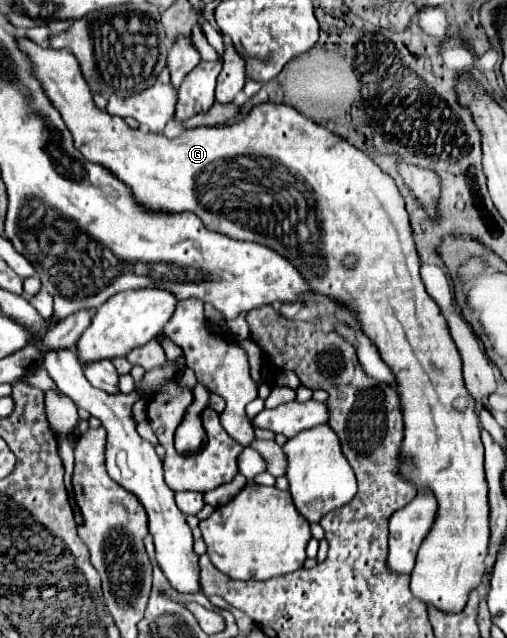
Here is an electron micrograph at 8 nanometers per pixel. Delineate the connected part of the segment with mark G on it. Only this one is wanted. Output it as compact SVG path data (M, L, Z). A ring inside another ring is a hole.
M19 37L19 47L23 49L23 53L27 53L31 65L33 65L33 75L41 81L43 89L47 91L47 97L51 99L51 103L55 105L55 109L61 113L67 129L71 131L73 139L75 139L75 147L79 147L79 151L85 155L87 161L91 163L99 163L103 165L107 171L111 171L117 179L121 179L121 183L125 183L131 191L131 195L135 195L135 201L145 207L147 211L163 211L163 213L183 213L183 211L191 211L195 213L203 225L209 231L217 231L217 233L225 233L233 239L241 239L241 241L255 241L261 245L267 245L271 249L275 249L277 253L281 253L285 259L289 259L301 273L303 277L309 281L309 285L329 297L335 297L343 303L347 303L351 309L355 309L359 313L359 321L363 331L371 337L371 341L377 345L379 355L383 357L383 361L391 367L391 371L397 377L397 385L399 385L399 395L401 395L401 407L403 407L403 421L405 421L405 439L403 439L403 459L409 459L409 465L403 465L401 471L415 481L417 489L431 489L437 497L439 503L439 511L437 511L437 519L435 525L431 529L431 533L427 535L427 539L423 541L419 555L417 555L417 565L411 573L411 593L421 599L423 603L431 603L441 611L461 611L463 605L469 599L469 593L479 587L483 573L485 573L485 557L487 557L487 549L489 549L489 503L487 503L487 481L485 481L485 471L483 471L483 443L481 443L481 425L479 425L479 417L475 413L475 401L473 397L467 393L465 383L463 383L463 373L461 373L461 357L459 351L449 335L449 327L445 317L439 311L439 305L427 295L421 275L419 275L419 255L415 251L415 243L411 237L411 225L409 225L409 215L405 211L405 201L393 181L391 175L383 173L363 151L359 151L357 147L349 145L343 137L339 137L337 133L325 129L323 125L313 123L311 119L305 119L303 115L299 115L293 107L283 105L283 103L261 103L255 105L241 121L235 121L233 125L223 125L223 127L197 127L197 129L187 129L183 131L179 137L165 137L163 133L143 133L139 129L131 129L121 117L109 115L107 111L101 111L93 105L93 97L91 91L79 71L79 63L77 59L69 53L69 51L55 51L55 49L45 49L33 41L29 41L27 37ZM351 253L357 257L357 267L355 269L347 269L343 267L343 259L345 255ZM457 399L465 399L465 409L459 411L457 409Z

